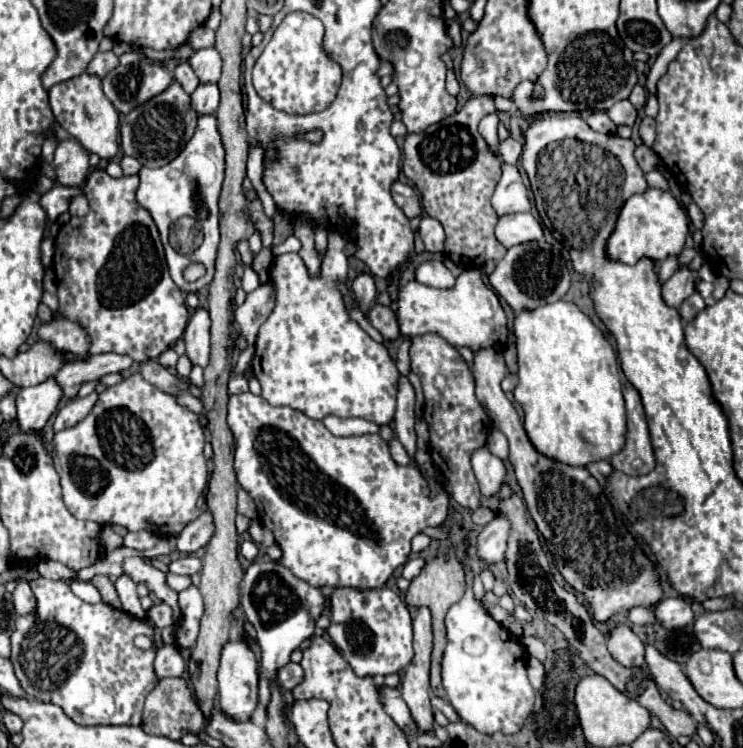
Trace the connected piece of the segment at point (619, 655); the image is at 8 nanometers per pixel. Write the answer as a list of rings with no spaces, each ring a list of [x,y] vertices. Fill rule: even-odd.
[[[616,624],[608,632],[606,642],[608,642],[608,650],[616,662],[620,662],[624,666],[642,666],[644,664],[644,644],[626,624]]]

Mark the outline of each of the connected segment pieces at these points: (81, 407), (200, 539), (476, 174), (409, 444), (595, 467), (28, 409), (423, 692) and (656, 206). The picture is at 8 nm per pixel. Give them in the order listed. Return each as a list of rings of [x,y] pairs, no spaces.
[[[96,392],[88,394],[86,398],[72,398],[72,400],[68,400],[68,404],[62,406],[58,410],[56,418],[54,418],[54,424],[52,424],[54,432],[66,430],[66,428],[78,424],[80,420],[84,420],[88,416],[88,412],[92,410],[92,406],[96,404],[96,400],[98,400]]]
[[[206,510],[178,534],[178,550],[184,554],[192,554],[198,548],[206,546],[212,536],[214,536],[214,520],[212,514]]]
[[[492,96],[470,98],[460,112],[428,126],[424,132],[406,134],[404,142],[402,172],[418,188],[424,212],[444,226],[444,254],[464,270],[482,268],[486,260],[498,262],[506,256],[506,248],[494,238],[498,214],[490,204],[502,176],[502,162],[478,134],[478,122],[494,112]]]
[[[400,376],[398,380],[398,404],[396,404],[396,416],[394,416],[394,430],[396,430],[396,438],[404,444],[404,448],[408,450],[414,462],[414,452],[416,452],[414,388],[406,376]]]
[[[598,460],[598,462],[588,464],[586,470],[604,486],[604,484],[606,484],[606,476],[612,472],[612,466],[608,464],[608,460]]]
[[[48,378],[38,386],[20,388],[16,396],[16,408],[18,408],[16,422],[24,432],[42,430],[48,418],[56,412],[60,398],[62,398],[62,386],[56,382],[56,378]]]
[[[420,606],[414,614],[414,658],[404,668],[400,680],[400,692],[406,700],[410,714],[420,730],[432,732],[434,716],[430,706],[430,654],[432,654],[432,628],[430,608]]]
[[[648,188],[644,194],[634,194],[626,200],[616,232],[608,240],[608,256],[626,264],[636,264],[642,256],[654,262],[664,260],[670,254],[680,254],[688,236],[688,214],[676,202],[676,198],[660,188]]]

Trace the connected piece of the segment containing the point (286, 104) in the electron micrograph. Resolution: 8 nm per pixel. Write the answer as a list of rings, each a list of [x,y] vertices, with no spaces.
[[[290,12],[256,60],[252,74],[256,92],[272,106],[292,114],[308,114],[328,108],[328,104],[336,98],[342,68],[326,54],[322,38],[324,24],[316,16],[308,12]]]

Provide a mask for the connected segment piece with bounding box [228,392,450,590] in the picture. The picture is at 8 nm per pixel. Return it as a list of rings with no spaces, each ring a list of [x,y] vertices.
[[[252,392],[244,394],[234,394],[230,396],[228,402],[228,426],[234,432],[234,468],[238,476],[238,484],[254,498],[256,508],[258,508],[258,518],[260,522],[272,530],[276,544],[282,548],[282,564],[292,570],[292,574],[310,586],[328,586],[328,588],[340,588],[340,586],[352,586],[358,590],[368,590],[368,588],[382,588],[386,580],[392,576],[392,572],[402,566],[408,556],[410,556],[410,542],[412,538],[428,528],[428,526],[438,526],[444,522],[450,512],[449,494],[447,488],[443,487],[434,497],[430,497],[430,486],[428,478],[422,474],[422,470],[416,464],[400,466],[392,460],[388,442],[380,438],[380,434],[364,434],[364,436],[350,436],[350,438],[340,438],[334,436],[326,430],[326,426],[320,420],[312,420],[300,410],[292,410],[288,406],[270,406],[262,396],[254,396]]]

